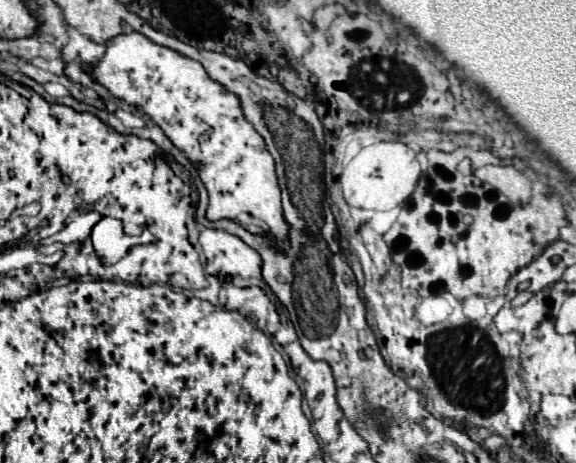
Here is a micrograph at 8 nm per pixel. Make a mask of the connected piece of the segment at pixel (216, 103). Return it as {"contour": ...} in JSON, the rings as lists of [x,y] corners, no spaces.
{"contour":[[[140,32],[118,34],[112,40],[104,42],[104,46],[106,46],[104,56],[88,68],[88,74],[92,76],[94,82],[102,84],[114,98],[120,98],[122,102],[136,106],[146,116],[150,116],[152,122],[156,122],[162,128],[162,132],[172,140],[172,144],[190,158],[192,166],[198,170],[200,180],[208,190],[210,204],[206,210],[206,218],[208,220],[230,218],[240,226],[244,226],[248,232],[272,236],[272,240],[280,244],[280,248],[288,248],[286,246],[288,224],[282,214],[280,186],[274,172],[274,158],[270,156],[264,138],[244,118],[240,98],[228,92],[216,80],[212,80],[200,62],[182,56],[172,48],[160,46]]]}

